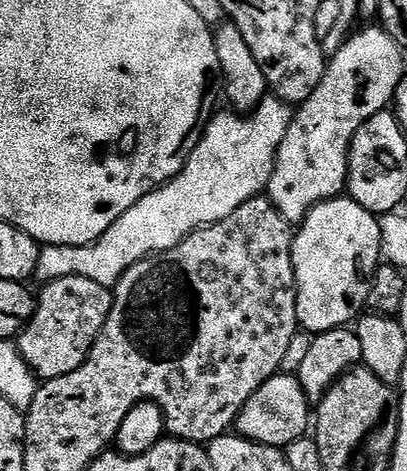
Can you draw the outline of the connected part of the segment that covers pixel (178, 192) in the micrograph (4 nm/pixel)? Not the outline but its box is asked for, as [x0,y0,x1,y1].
[36,94,294,286]

